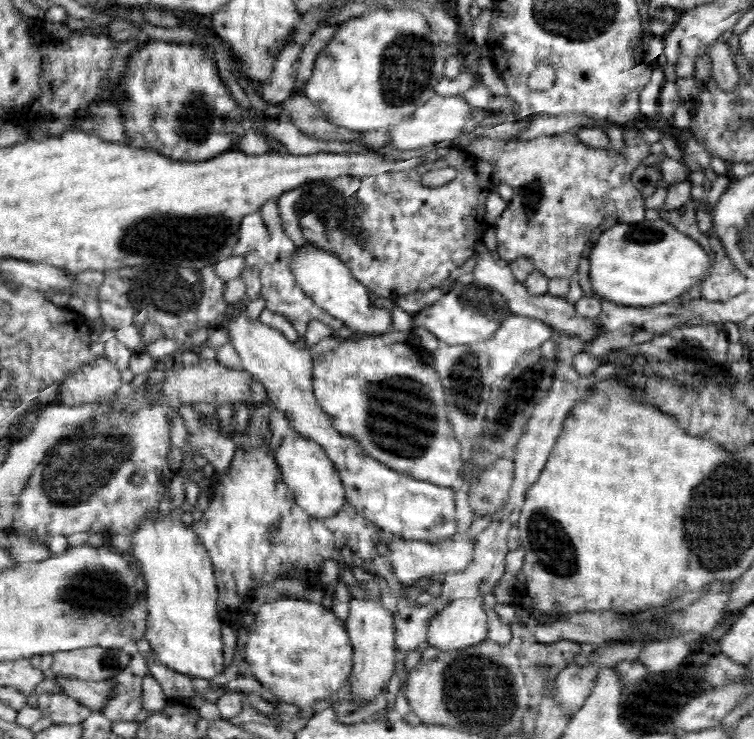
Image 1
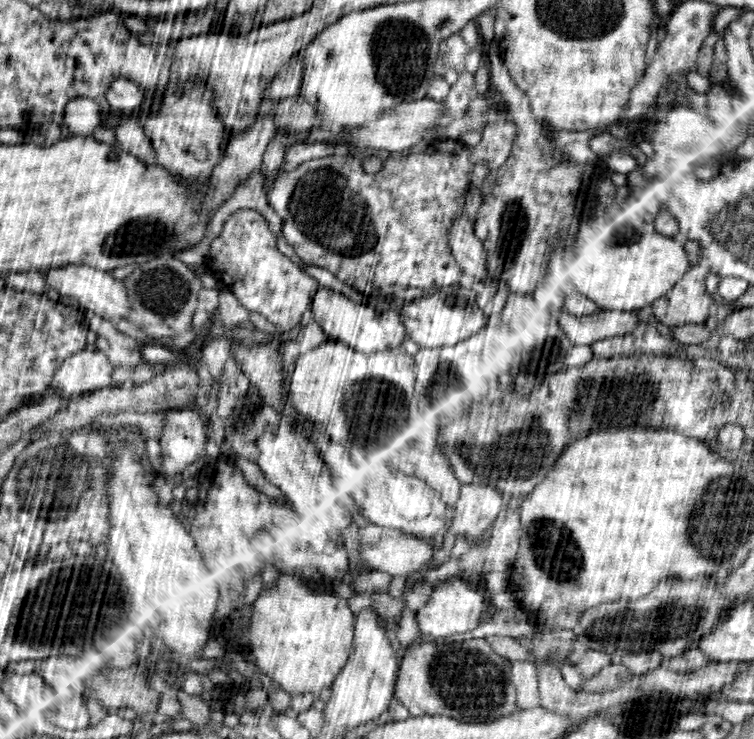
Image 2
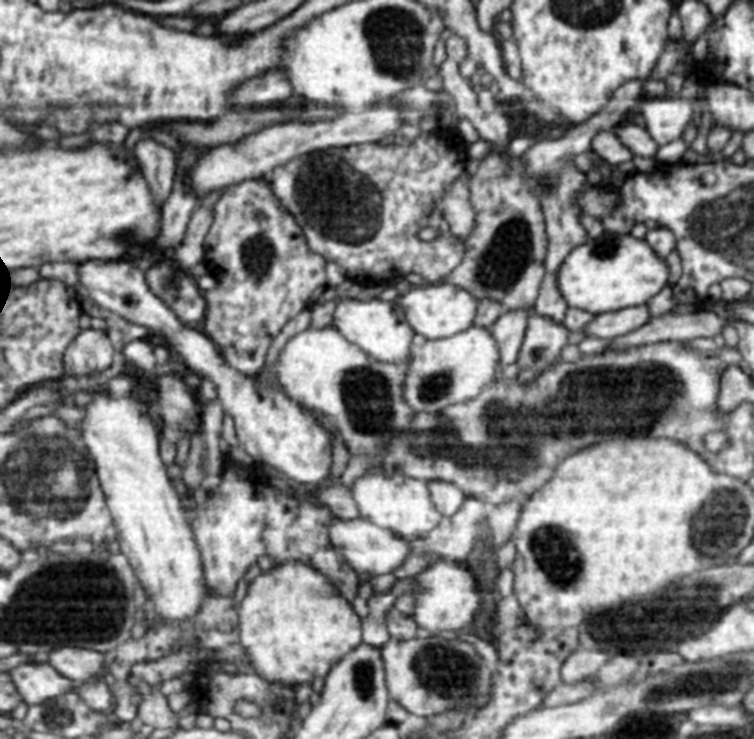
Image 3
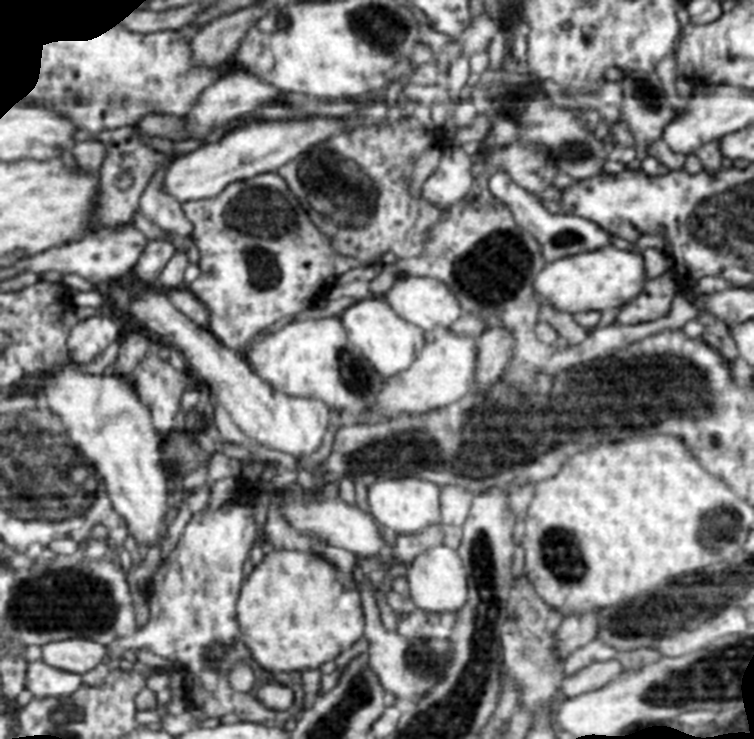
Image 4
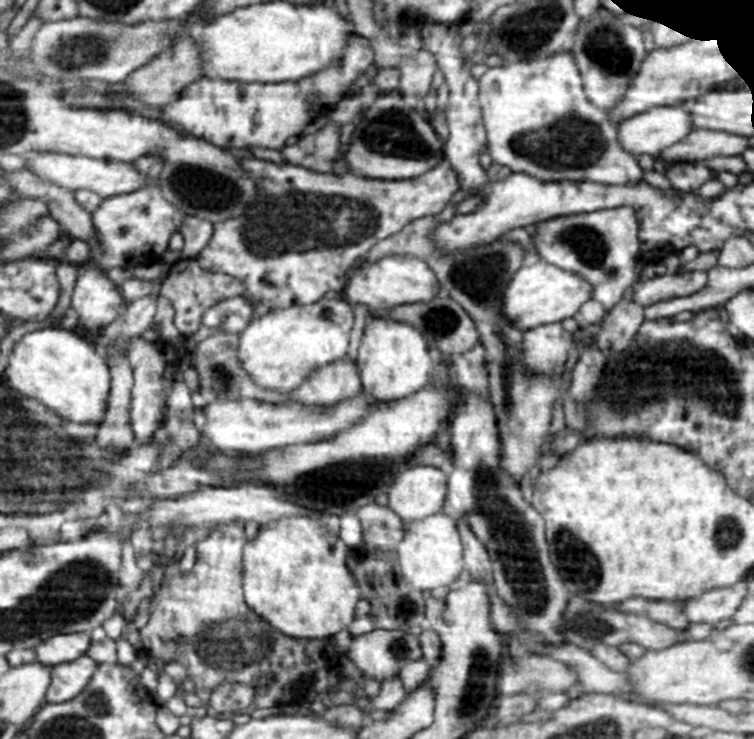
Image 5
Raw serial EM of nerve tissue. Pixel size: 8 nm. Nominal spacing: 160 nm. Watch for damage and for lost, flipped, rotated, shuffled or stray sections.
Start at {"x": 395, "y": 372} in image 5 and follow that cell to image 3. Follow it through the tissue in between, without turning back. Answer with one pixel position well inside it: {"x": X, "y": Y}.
{"x": 380, "y": 328}

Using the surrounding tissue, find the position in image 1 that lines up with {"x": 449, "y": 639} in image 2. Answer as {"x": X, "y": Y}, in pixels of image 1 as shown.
{"x": 451, "y": 639}

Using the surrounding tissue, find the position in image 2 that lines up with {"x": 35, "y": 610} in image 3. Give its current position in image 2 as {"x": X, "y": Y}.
{"x": 30, "y": 614}

